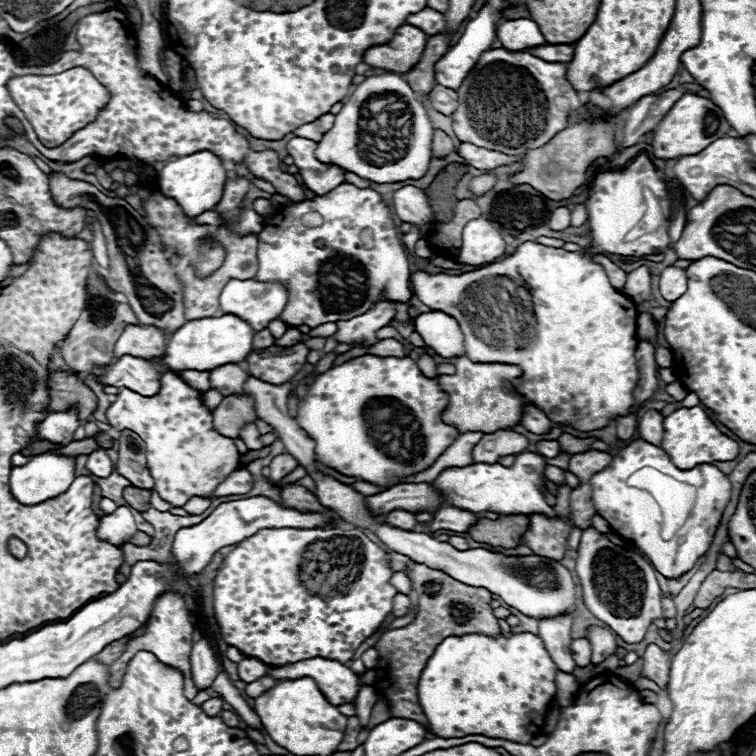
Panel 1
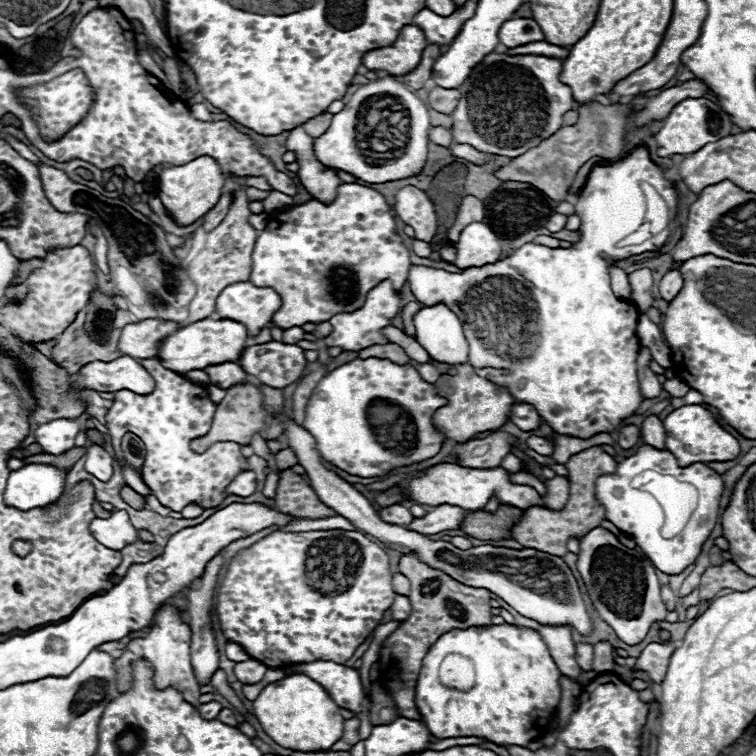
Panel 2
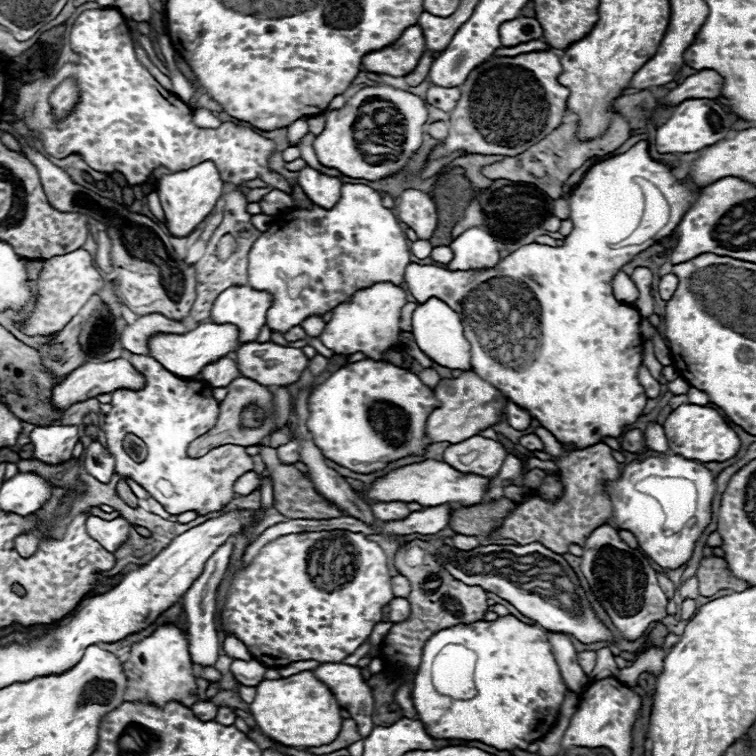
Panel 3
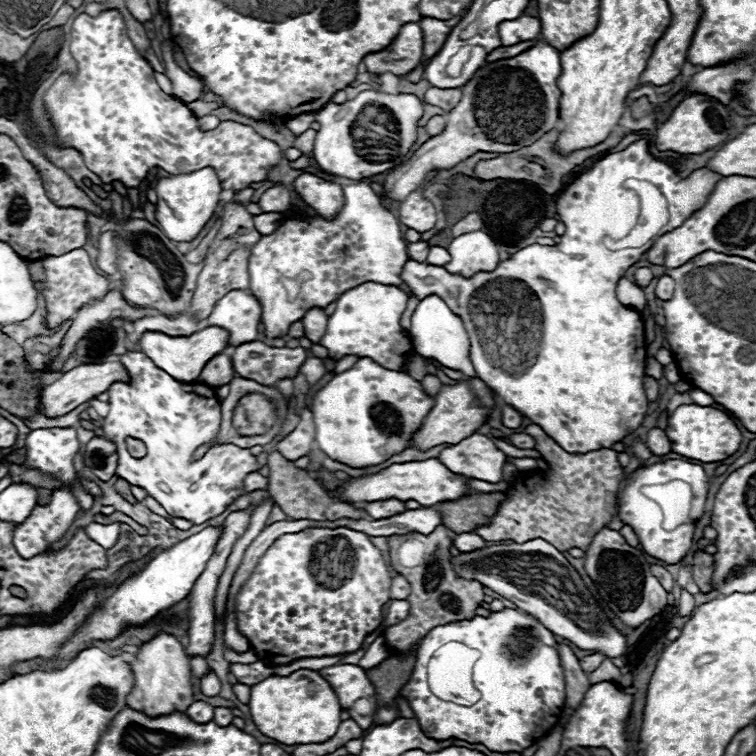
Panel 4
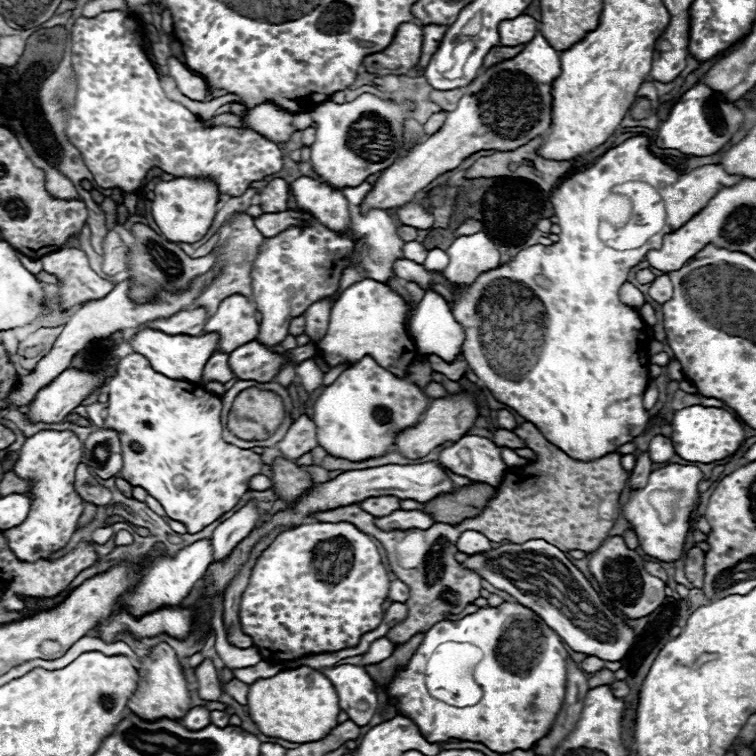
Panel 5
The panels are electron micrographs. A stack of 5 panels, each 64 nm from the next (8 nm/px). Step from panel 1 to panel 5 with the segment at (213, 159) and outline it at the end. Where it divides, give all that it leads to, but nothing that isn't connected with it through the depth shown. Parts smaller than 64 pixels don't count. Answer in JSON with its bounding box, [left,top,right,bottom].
[152,176,218,242]

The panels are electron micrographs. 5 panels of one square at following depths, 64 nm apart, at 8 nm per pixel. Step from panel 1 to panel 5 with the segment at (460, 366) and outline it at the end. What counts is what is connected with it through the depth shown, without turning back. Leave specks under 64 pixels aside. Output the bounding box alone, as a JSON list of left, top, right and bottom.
[394,394,478,460]

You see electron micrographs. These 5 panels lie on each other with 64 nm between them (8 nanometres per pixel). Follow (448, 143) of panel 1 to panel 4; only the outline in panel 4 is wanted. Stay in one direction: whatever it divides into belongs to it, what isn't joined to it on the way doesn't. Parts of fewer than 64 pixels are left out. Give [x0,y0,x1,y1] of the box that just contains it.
[424,116,446,136]

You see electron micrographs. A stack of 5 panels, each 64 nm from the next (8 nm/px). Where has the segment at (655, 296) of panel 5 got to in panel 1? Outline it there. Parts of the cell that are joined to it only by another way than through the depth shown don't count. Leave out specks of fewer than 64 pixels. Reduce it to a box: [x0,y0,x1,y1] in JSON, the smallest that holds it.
[660,266,686,302]

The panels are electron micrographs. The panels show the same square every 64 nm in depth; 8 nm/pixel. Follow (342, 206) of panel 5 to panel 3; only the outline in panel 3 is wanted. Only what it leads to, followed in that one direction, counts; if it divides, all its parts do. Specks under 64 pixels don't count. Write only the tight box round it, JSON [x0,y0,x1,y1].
[298,166,342,210]

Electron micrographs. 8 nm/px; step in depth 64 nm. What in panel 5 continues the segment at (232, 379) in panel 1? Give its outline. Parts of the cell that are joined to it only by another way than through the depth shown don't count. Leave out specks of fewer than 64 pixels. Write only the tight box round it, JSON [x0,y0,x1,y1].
[202,352,234,382]

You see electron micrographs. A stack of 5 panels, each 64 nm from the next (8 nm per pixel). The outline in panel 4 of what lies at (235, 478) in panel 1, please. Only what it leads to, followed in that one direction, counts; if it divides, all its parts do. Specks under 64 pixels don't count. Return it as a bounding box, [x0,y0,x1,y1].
[244,472,268,492]

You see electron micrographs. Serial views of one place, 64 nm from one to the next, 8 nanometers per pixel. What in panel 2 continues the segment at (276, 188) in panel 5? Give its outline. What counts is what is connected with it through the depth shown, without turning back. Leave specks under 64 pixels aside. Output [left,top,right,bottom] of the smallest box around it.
[262,190,294,214]

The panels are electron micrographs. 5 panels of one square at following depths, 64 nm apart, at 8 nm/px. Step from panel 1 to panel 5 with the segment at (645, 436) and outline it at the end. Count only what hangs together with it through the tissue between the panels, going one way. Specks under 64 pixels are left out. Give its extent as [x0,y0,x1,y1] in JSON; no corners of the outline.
[648,436,674,464]

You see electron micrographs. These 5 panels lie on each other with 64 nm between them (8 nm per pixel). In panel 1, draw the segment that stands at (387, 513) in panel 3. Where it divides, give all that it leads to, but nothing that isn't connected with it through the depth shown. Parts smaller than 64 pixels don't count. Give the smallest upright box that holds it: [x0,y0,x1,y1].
[384,510,418,530]

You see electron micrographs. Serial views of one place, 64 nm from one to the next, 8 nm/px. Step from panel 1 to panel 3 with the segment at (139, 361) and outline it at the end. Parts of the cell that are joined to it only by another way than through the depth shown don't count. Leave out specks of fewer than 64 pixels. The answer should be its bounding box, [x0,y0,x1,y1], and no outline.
[50,358,144,410]

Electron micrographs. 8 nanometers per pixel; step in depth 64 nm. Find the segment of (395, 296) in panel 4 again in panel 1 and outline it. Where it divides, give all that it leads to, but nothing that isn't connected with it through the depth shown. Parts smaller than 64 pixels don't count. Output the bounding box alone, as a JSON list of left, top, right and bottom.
[334,298,396,346]

